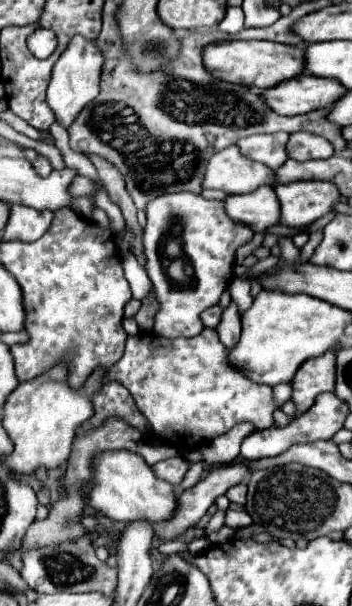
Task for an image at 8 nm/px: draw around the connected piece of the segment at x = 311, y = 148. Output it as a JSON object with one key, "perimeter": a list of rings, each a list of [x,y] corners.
{"perimeter":[[[296,132],[290,134],[286,152],[288,158],[292,160],[318,160],[318,158],[330,158],[334,154],[334,148],[330,142],[326,142],[326,138],[308,132]]]}

